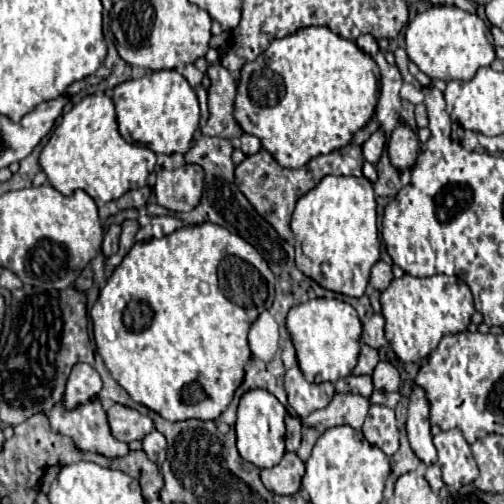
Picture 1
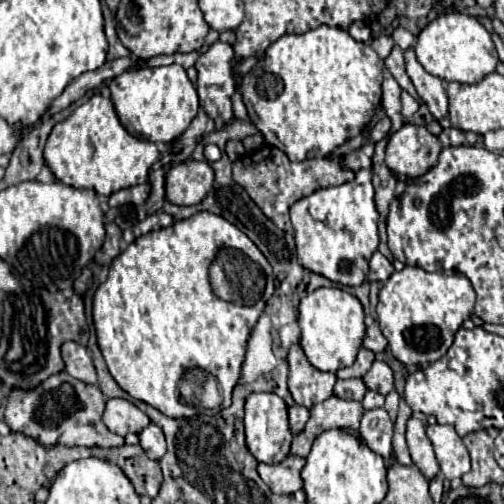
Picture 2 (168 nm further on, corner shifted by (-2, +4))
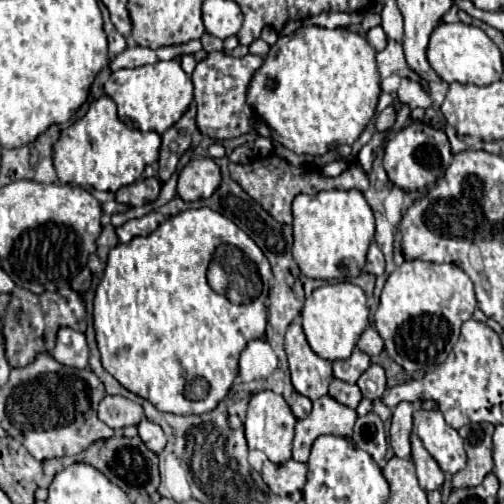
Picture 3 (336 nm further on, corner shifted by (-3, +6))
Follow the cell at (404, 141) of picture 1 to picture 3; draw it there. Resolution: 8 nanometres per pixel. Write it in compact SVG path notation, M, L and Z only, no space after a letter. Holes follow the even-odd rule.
M413 122L407 128L399 130L387 144L385 144L385 158L383 166L387 170L389 180L399 186L401 190L423 190L425 186L433 184L437 178L443 176L447 164L451 164L453 152L443 130L437 130L423 122Z

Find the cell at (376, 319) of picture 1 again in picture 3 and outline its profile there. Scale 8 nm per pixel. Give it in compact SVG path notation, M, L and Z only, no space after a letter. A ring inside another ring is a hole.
M367 326L367 330L361 334L357 348L367 352L369 356L377 356L383 350L383 338L379 336L379 332L373 326Z

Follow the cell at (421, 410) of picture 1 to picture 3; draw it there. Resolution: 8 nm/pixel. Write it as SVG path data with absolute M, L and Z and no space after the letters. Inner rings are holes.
M415 432L411 434L411 456L413 456L413 462L417 466L417 478L419 478L421 488L425 492L439 490L443 484L443 472Z

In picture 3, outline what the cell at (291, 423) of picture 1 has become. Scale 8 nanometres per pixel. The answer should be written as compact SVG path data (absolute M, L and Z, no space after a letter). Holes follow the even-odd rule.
M295 396L295 400L291 402L291 410L297 418L307 418L311 414L311 400L307 400L305 396Z

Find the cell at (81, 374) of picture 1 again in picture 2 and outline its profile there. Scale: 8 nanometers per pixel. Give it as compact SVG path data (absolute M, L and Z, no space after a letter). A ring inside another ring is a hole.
M64 342L62 344L62 358L64 358L64 370L86 382L86 384L96 384L96 370L92 364L92 358L88 356L86 348L80 346L78 342Z

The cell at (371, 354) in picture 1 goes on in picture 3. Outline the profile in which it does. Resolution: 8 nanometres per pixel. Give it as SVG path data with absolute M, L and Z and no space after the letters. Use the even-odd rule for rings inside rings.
M355 348L349 360L335 360L333 362L333 376L343 382L355 384L359 380L359 376L369 368L369 364L371 364L369 356L365 352L361 352L359 348Z

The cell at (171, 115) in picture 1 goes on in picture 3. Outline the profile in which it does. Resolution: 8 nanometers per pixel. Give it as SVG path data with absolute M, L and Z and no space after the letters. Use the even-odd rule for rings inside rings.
M179 60L157 62L153 66L139 66L139 68L123 68L109 76L105 82L105 94L111 96L119 110L119 120L137 130L151 130L163 134L171 124L175 124L183 112L187 112L189 104L193 102L193 84L191 78L183 72Z

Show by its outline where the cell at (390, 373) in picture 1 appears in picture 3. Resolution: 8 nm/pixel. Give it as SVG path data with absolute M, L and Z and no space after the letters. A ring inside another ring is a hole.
M371 364L357 380L357 386L361 388L365 398L369 400L381 398L385 392L385 370L379 364Z

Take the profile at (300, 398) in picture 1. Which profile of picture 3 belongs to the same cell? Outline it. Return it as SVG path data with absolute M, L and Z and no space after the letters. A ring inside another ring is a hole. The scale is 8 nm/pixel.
M293 322L285 334L285 352L289 358L293 388L309 400L325 396L333 380L331 362L319 358L311 350L299 322Z

